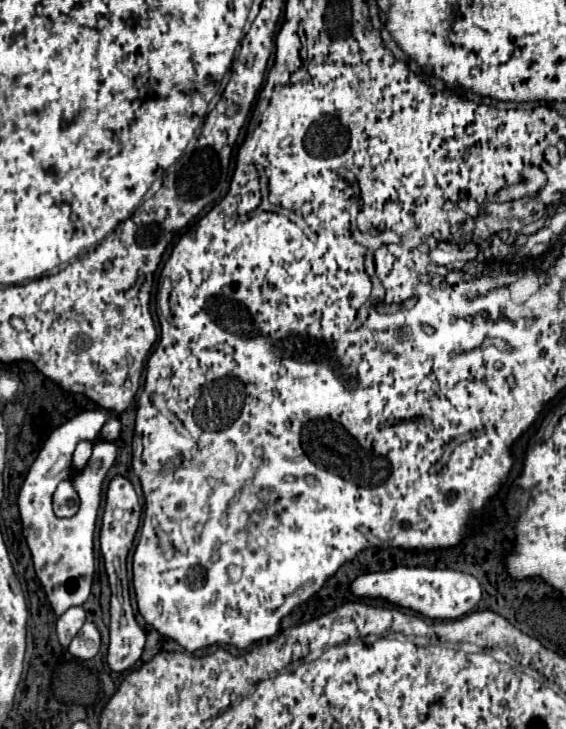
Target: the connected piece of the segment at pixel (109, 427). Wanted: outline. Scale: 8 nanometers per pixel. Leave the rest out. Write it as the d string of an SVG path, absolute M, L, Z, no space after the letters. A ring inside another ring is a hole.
M110 419L110 421L104 425L102 435L105 441L116 442L118 439L118 419Z

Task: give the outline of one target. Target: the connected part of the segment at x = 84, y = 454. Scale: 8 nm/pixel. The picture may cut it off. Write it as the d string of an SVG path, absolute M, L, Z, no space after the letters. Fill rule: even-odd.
M88 441L78 443L78 447L76 447L76 451L74 451L74 457L72 457L72 471L74 471L74 473L80 471L80 469L84 469L84 465L88 465L90 453L92 453L92 445L90 445Z

